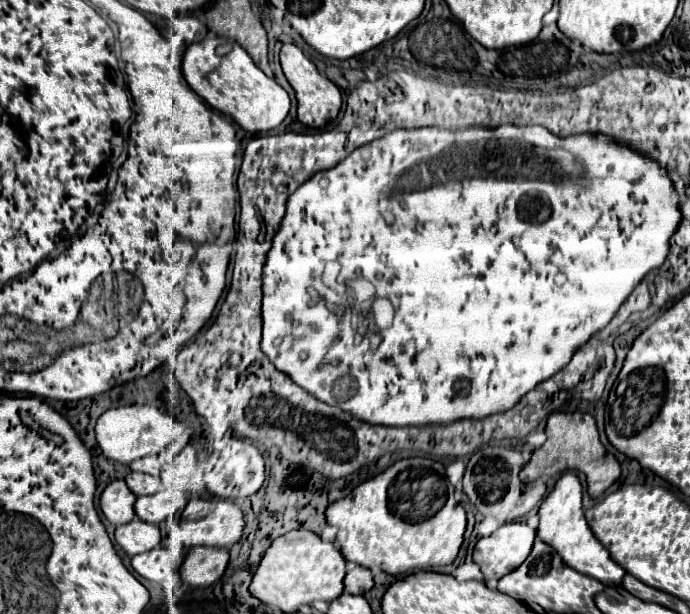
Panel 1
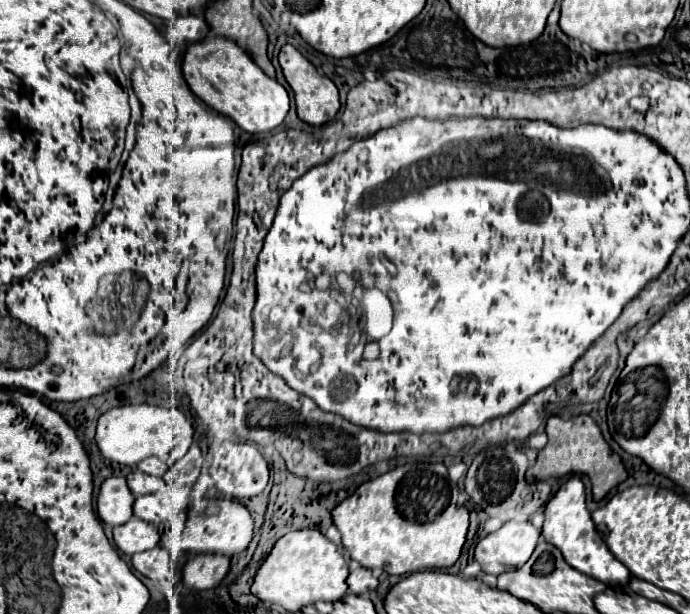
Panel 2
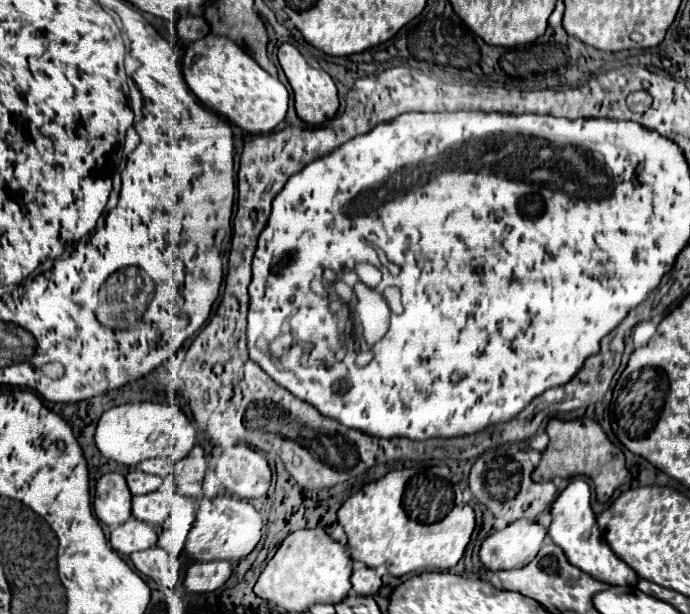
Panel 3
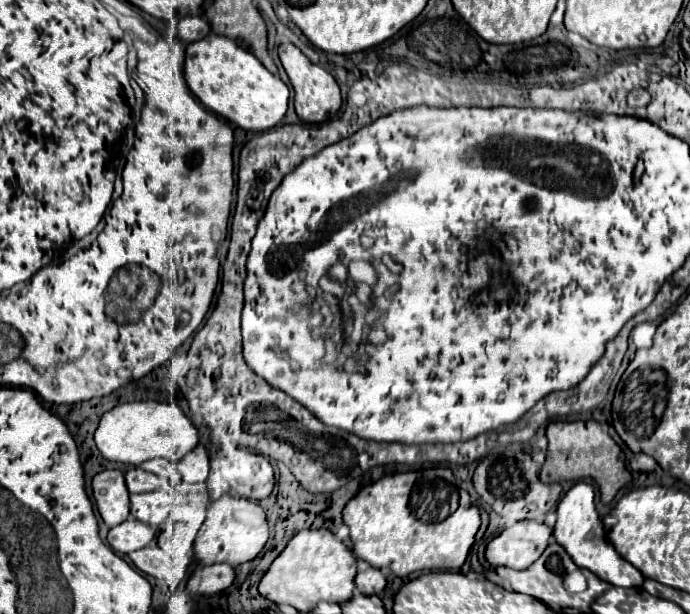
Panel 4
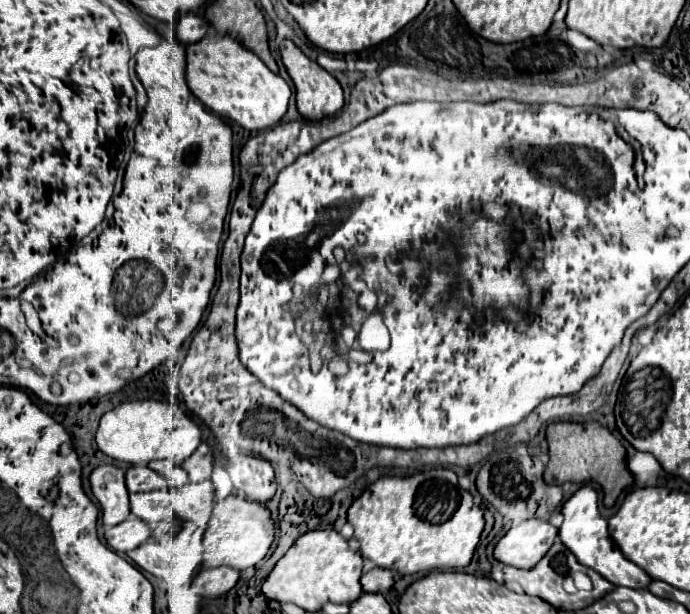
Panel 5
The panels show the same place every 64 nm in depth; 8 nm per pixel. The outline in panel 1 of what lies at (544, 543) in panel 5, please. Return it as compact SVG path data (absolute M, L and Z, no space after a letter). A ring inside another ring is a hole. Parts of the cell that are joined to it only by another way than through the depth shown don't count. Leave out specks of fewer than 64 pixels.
M506 522L494 534L478 540L472 554L474 562L486 580L500 580L528 558L534 538L536 530L526 522Z

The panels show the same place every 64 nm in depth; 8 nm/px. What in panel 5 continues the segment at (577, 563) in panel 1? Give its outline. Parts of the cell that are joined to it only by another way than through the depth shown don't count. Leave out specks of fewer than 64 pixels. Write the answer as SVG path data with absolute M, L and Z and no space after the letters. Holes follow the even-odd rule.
M582 486L578 492L574 492L574 496L564 502L562 514L564 514L564 522L558 530L558 536L564 542L564 546L574 552L580 564L596 570L600 576L604 576L614 586L646 588L652 582L652 578L640 566L632 564L620 552L620 548L616 548L614 540L608 534L608 522L598 512L598 494L592 486Z

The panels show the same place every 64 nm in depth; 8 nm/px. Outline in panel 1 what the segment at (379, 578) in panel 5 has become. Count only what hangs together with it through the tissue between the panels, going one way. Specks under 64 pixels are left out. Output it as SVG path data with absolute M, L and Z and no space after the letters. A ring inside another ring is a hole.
M354 566L344 578L344 586L346 586L346 592L350 592L350 594L364 594L364 592L372 590L372 586L374 586L372 572L368 568Z

